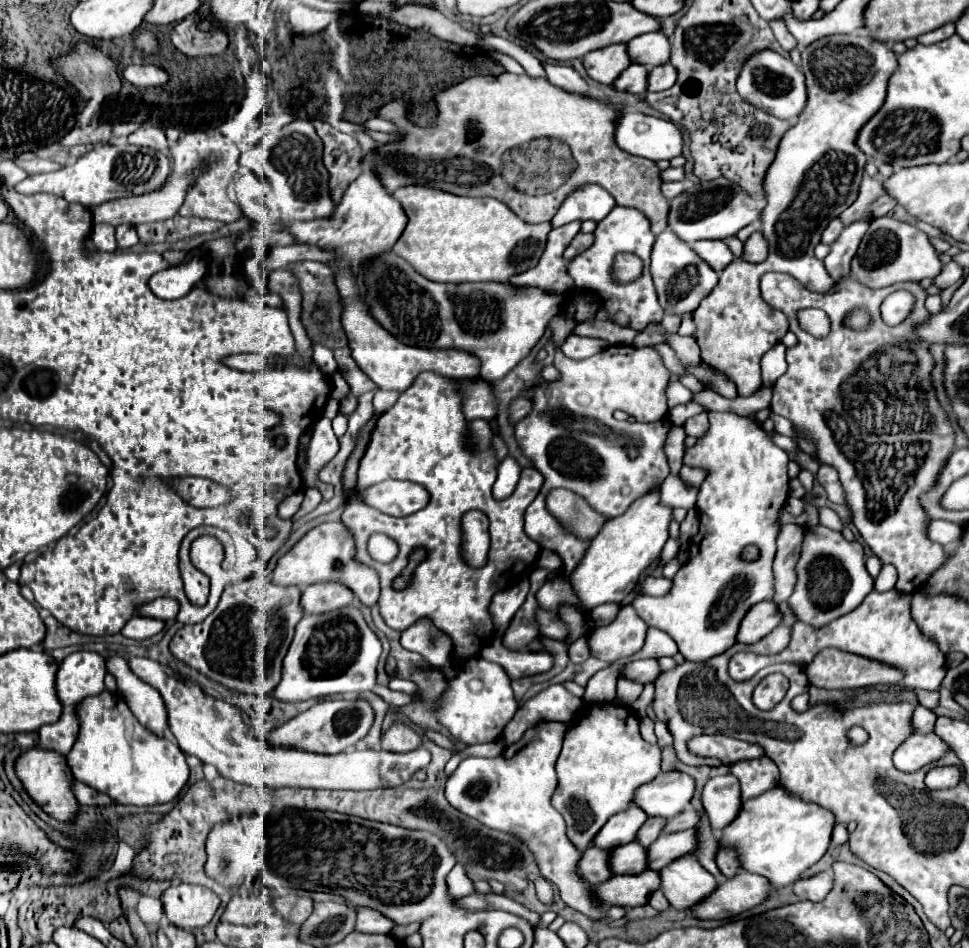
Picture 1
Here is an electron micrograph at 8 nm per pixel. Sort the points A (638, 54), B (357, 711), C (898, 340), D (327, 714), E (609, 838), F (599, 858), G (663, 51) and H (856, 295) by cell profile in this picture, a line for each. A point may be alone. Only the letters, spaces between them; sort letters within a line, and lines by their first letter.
A G
B D
C H
E
F

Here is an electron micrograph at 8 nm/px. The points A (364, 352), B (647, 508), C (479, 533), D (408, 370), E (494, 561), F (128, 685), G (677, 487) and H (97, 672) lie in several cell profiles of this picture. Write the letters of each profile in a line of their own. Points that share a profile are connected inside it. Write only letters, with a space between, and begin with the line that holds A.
A D
B
C
E
F
G
H

